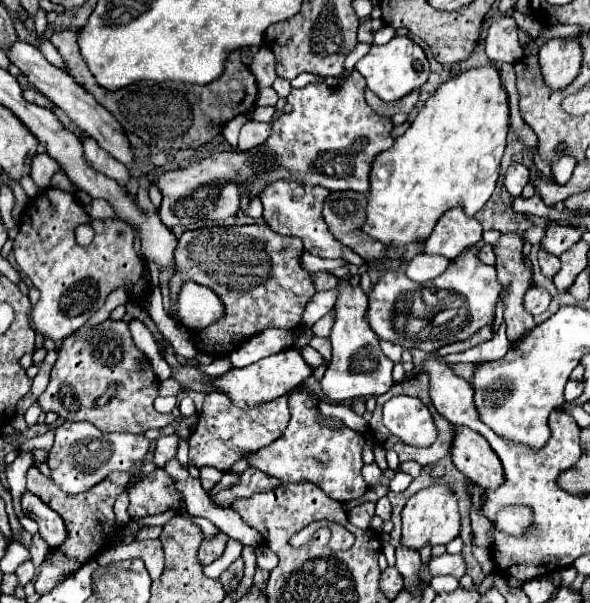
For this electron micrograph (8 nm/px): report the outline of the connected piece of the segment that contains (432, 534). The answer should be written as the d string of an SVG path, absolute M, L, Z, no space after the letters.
M435 481L429 487L415 493L407 505L403 507L403 537L401 543L413 549L421 549L423 545L447 545L459 535L459 507L457 507L457 495L445 481Z

